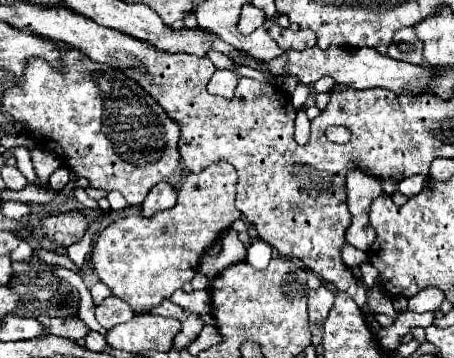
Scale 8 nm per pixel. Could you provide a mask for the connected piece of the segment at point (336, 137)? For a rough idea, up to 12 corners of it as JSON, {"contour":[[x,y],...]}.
{"contour":[[328,127],[326,137],[332,143],[350,141],[346,127]]}

